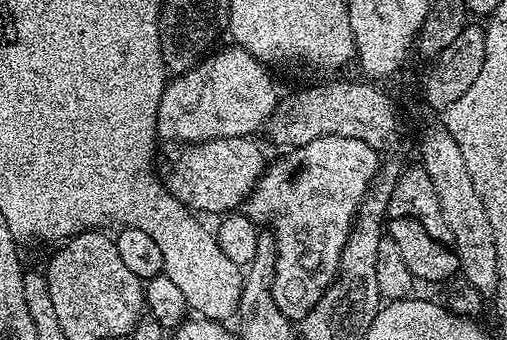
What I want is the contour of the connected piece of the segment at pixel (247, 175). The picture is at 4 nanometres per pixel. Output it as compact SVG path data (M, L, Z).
M236 136L226 140L203 140L199 144L182 147L177 161L163 176L164 188L186 209L197 214L228 214L240 209L267 167L267 159L255 141L248 136Z

